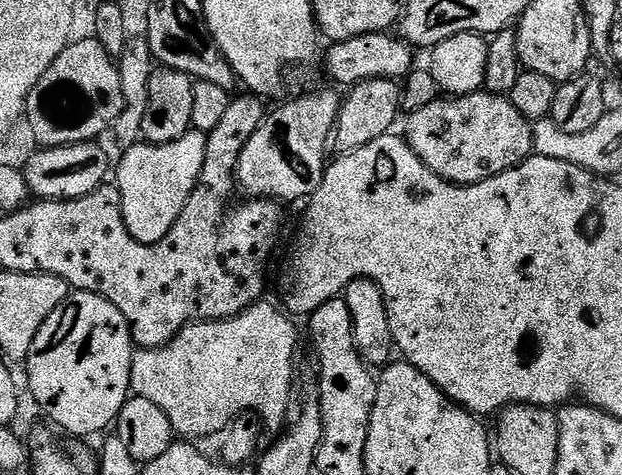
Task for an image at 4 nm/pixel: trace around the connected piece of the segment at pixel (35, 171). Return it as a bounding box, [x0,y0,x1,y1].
[24,143,112,200]

